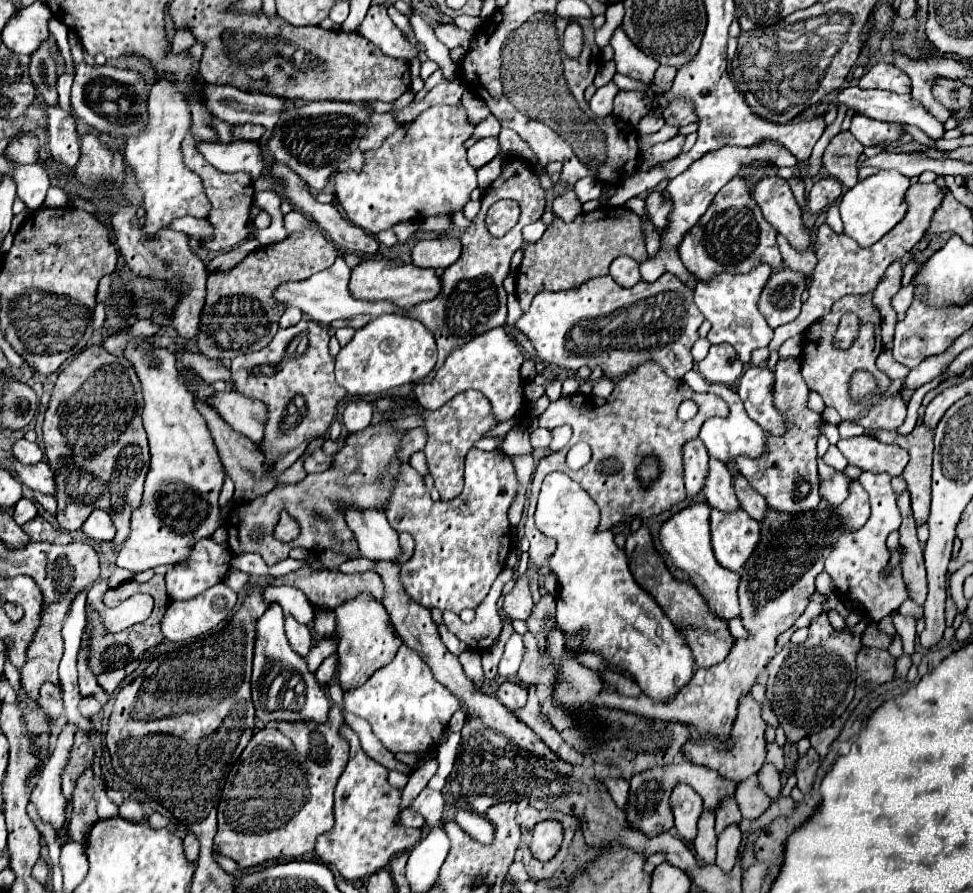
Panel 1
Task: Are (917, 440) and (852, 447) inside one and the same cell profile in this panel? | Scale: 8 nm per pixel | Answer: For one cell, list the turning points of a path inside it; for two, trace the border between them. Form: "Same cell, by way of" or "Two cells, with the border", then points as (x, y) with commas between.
Two cells, with the border (865, 435), (872, 436), (872, 438), (876, 438), (876, 440), (884, 443), (898, 444), (901, 448), (907, 450), (910, 460), (901, 475)

